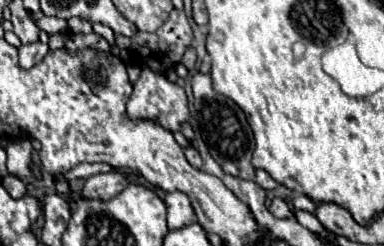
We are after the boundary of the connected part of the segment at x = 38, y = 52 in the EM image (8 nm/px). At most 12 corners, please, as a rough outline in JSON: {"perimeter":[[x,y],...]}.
{"perimeter":[[47,44],[19,46],[19,66],[31,68],[47,54]]}

